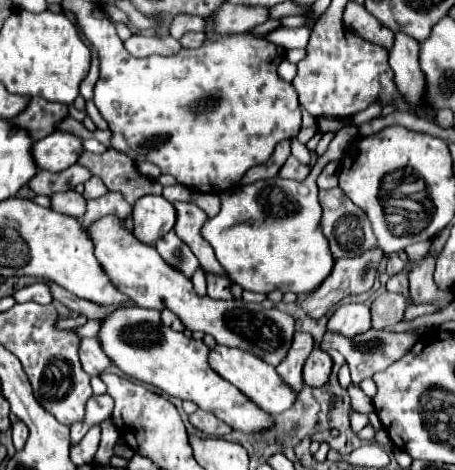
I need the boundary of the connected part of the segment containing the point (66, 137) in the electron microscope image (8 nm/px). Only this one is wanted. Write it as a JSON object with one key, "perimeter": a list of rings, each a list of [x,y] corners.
{"perimeter":[[[53,132],[33,144],[31,156],[39,170],[61,172],[77,162],[81,150],[81,138],[67,132]]]}

